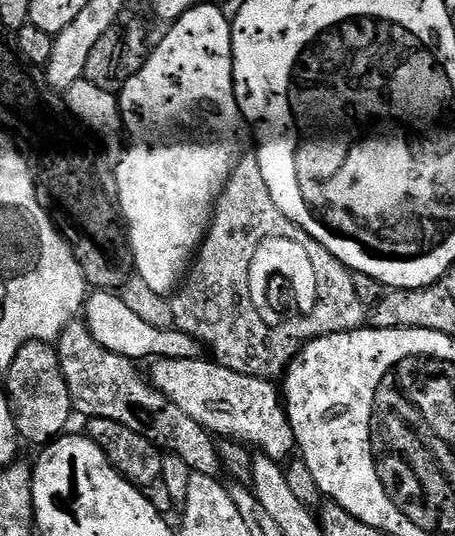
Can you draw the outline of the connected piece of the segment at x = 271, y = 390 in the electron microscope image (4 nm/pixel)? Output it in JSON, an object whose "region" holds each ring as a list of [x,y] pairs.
{"region":[[[170,358],[156,360],[152,366],[152,387],[174,402],[182,414],[190,414],[213,437],[247,444],[249,449],[277,462],[287,461],[293,455],[296,439],[281,389],[273,381],[238,374],[210,358]]]}

